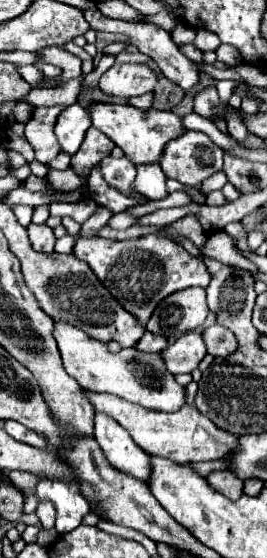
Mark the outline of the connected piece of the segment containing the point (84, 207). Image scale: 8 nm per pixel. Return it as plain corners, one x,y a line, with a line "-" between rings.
91,199
75,203
52,203
49,205
49,214
61,218
70,216
79,224
83,224
96,212
98,207
98,204

